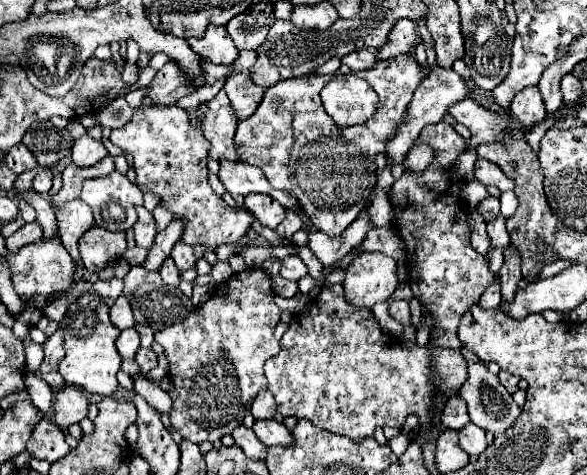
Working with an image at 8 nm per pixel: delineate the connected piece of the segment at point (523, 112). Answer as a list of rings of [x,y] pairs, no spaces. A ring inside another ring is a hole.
[[[525,87],[525,91],[519,91],[515,95],[515,99],[511,101],[509,109],[523,125],[539,123],[547,115],[541,93],[539,93],[539,87]]]

